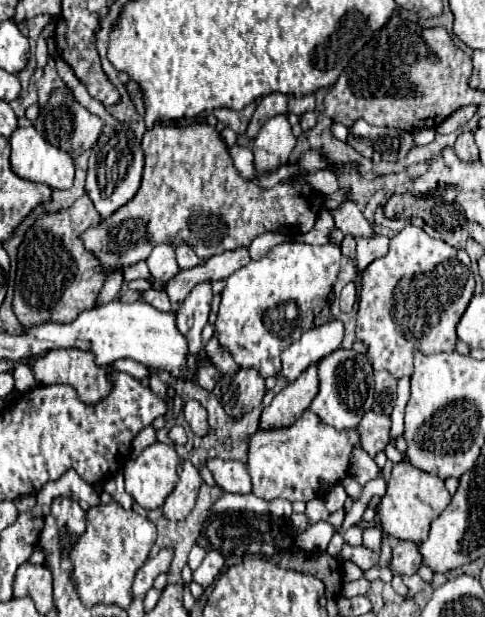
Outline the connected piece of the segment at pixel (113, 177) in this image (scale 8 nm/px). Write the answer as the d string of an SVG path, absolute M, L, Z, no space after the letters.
M59 57L57 59L57 71L59 77L65 81L65 85L71 89L73 97L85 105L85 109L89 109L91 113L99 115L105 121L105 127L97 139L97 143L91 149L91 157L89 157L89 171L87 171L87 183L85 183L85 191L89 195L89 199L93 201L95 209L99 211L99 215L105 219L107 215L115 213L121 205L125 205L127 201L131 201L139 189L141 183L141 173L143 173L143 151L141 151L141 143L137 141L137 137L133 135L133 131L123 125L121 121L117 121L115 117L111 117L105 107L93 99L85 85L75 77L73 69Z

